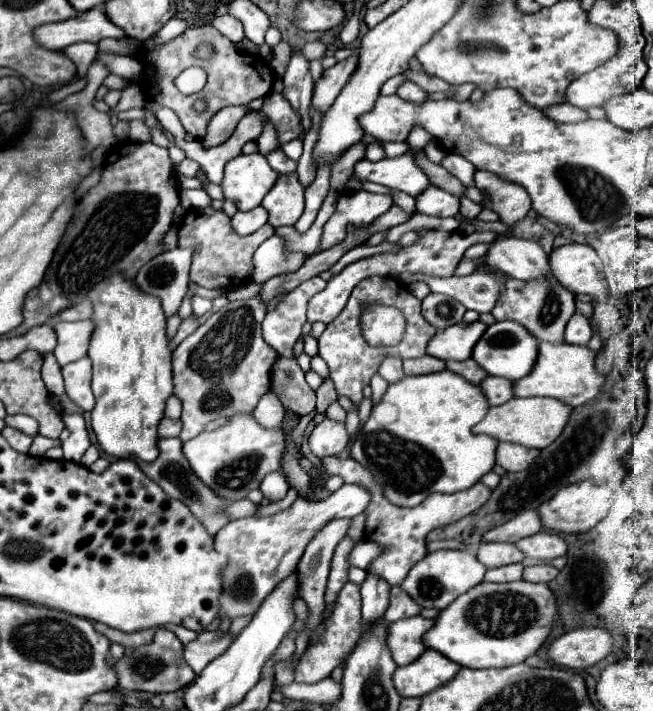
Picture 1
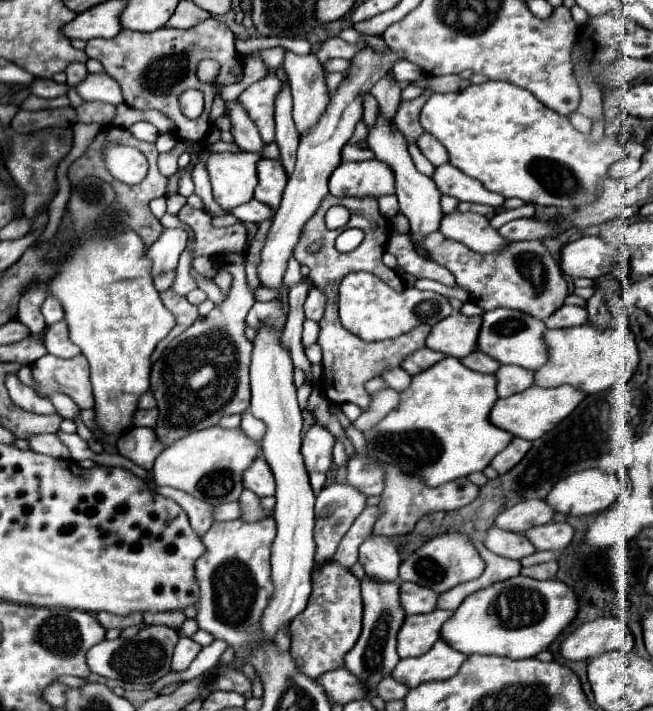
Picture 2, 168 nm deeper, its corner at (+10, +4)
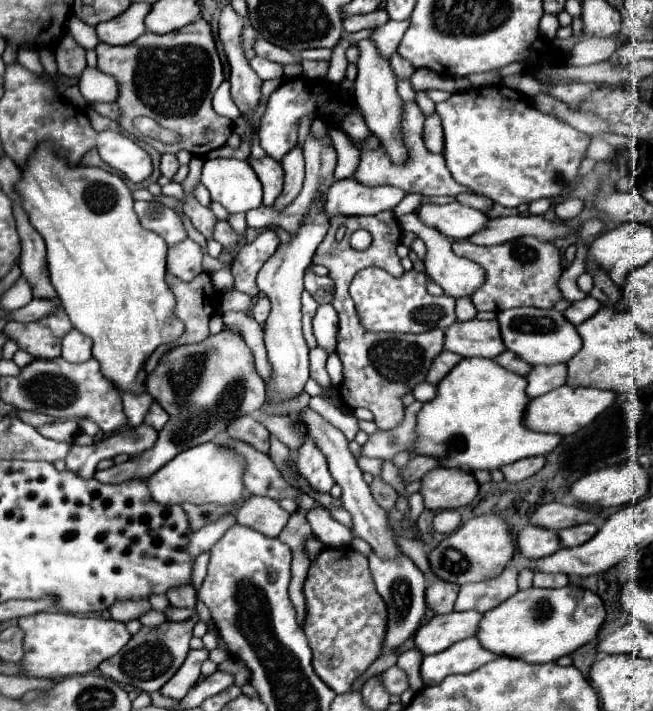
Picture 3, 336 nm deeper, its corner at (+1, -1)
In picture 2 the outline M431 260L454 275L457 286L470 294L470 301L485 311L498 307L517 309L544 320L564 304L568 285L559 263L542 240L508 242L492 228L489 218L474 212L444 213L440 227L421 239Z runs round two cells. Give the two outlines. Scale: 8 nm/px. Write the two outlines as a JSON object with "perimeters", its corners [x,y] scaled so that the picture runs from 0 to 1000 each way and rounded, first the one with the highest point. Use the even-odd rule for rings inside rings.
{"perimeters":[[[[726,298],[680,300],[672,325],[683,336],[703,339],[734,357],[761,357],[778,342],[750,318],[747,305]]],[[[672,323],[645,336],[660,366],[695,387],[700,402],[720,414],[720,423],[743,437],[763,432],[792,435],[833,450],[864,428],[870,401],[856,370],[830,338],[778,340],[761,357],[734,357],[715,345],[683,336]]]]}

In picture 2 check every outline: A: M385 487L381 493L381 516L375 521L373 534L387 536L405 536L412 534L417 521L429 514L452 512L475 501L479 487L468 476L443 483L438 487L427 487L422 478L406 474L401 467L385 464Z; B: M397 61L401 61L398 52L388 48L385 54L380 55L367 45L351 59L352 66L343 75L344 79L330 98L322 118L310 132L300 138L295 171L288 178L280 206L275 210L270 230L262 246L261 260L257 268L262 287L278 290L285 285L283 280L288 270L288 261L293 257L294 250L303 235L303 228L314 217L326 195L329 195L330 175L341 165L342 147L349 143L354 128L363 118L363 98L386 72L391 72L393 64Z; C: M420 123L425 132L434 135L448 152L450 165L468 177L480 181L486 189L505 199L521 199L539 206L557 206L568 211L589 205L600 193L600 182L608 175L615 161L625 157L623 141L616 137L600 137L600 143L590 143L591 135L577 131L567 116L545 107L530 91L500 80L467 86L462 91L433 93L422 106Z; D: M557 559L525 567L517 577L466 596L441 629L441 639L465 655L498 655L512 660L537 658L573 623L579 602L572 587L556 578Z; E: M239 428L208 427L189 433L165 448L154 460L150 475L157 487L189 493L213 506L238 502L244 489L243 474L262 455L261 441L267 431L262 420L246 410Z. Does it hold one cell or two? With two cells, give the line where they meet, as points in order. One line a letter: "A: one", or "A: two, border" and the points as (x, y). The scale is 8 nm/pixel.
A: one
B: one
C: one
D: two, border (521, 574), (539, 579), (555, 578)
E: two, border (239, 428), (251, 438), (260, 442)

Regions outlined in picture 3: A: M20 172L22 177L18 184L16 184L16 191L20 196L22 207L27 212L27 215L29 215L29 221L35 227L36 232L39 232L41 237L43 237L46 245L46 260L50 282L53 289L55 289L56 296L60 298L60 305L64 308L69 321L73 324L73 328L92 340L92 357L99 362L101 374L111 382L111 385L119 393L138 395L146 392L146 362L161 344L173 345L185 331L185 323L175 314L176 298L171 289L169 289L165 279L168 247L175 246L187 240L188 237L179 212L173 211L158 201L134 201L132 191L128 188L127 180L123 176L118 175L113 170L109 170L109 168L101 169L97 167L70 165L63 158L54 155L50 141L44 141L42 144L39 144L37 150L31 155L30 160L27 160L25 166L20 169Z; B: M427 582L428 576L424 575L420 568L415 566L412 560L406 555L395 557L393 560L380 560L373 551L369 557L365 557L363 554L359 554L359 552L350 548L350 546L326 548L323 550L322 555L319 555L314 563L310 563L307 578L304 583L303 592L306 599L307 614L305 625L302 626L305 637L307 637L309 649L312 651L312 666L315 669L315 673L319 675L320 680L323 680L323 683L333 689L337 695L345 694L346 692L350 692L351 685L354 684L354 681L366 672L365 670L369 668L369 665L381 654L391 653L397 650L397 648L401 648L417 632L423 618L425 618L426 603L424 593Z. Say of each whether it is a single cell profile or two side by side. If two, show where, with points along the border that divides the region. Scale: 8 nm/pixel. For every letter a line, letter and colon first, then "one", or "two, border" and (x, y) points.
A: two, border (134, 201), (133, 208), (138, 221), (145, 228), (162, 237), (168, 246)
B: two, border (368, 557), (368, 570), (375, 591), (386, 607), (382, 653)

